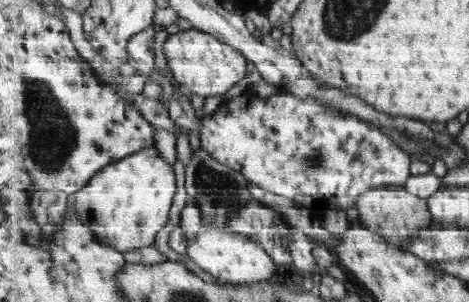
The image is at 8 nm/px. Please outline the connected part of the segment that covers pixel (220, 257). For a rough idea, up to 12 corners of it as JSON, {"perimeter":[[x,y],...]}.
{"perimeter":[[212,226],[186,255],[221,283],[266,282],[278,265],[257,241]]}

